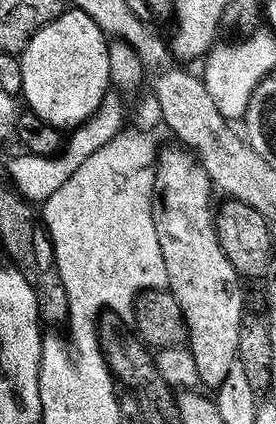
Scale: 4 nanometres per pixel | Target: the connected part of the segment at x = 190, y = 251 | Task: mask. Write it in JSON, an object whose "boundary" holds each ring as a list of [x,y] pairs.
{"boundary":[[[186,147],[165,148],[158,154],[155,165],[155,222],[157,239],[161,239],[161,255],[165,255],[165,271],[170,293],[180,304],[184,313],[184,323],[189,334],[189,350],[197,363],[199,380],[211,391],[216,391],[225,383],[229,373],[236,367],[239,359],[239,340],[241,323],[245,316],[243,309],[244,282],[239,272],[229,263],[229,255],[219,242],[219,232],[215,226],[217,212],[217,190],[211,184],[211,176],[203,170],[203,163]]]}

